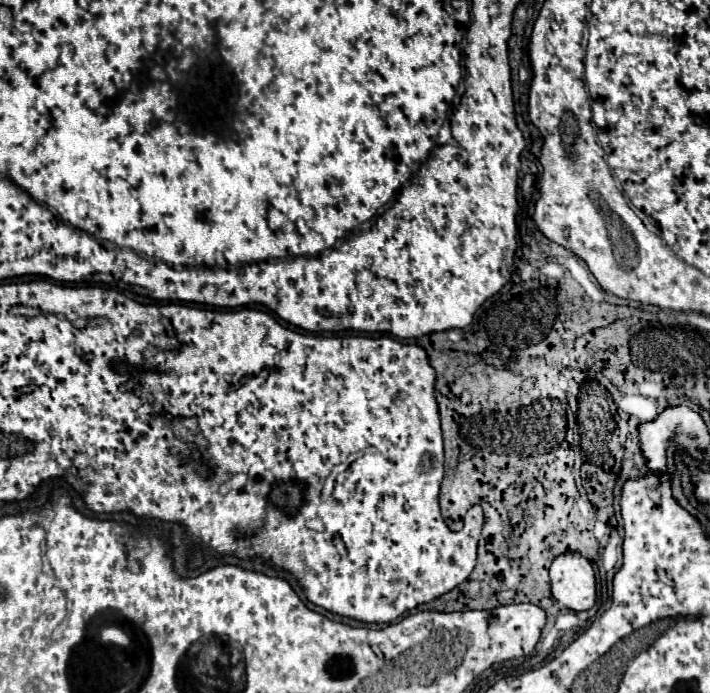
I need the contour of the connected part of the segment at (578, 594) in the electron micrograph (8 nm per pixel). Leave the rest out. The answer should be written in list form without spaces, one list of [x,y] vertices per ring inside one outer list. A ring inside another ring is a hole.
[[[575,553],[557,557],[549,569],[551,597],[571,611],[587,611],[595,605],[595,573],[591,563]]]

